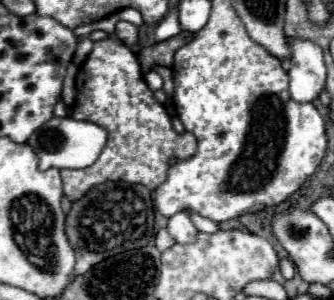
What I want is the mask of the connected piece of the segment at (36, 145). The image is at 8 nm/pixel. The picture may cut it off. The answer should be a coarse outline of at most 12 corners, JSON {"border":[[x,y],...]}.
{"border":[[52,118],[28,138],[42,170],[88,168],[106,130]]}

